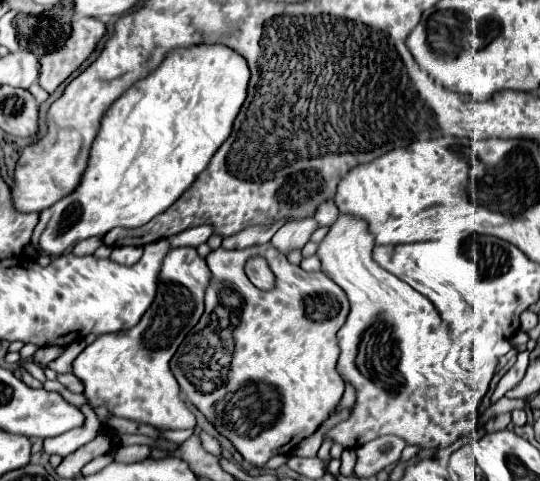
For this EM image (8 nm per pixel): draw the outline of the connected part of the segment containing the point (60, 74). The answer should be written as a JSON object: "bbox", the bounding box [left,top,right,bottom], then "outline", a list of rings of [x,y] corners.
{"bbox":[40,17,106,93],"outline":[[[74,17],[70,41],[54,53],[40,55],[40,85],[54,93],[96,49],[106,35],[106,25],[94,17]]]}

